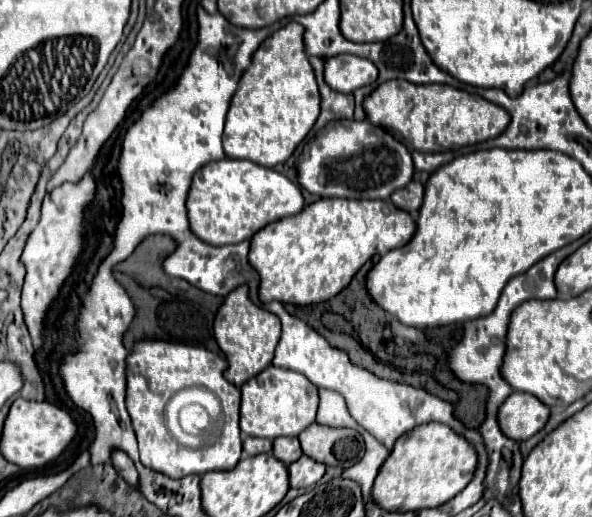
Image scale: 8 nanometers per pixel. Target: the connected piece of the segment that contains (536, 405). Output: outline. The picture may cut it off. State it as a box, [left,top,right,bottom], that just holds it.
[500,392,550,440]

